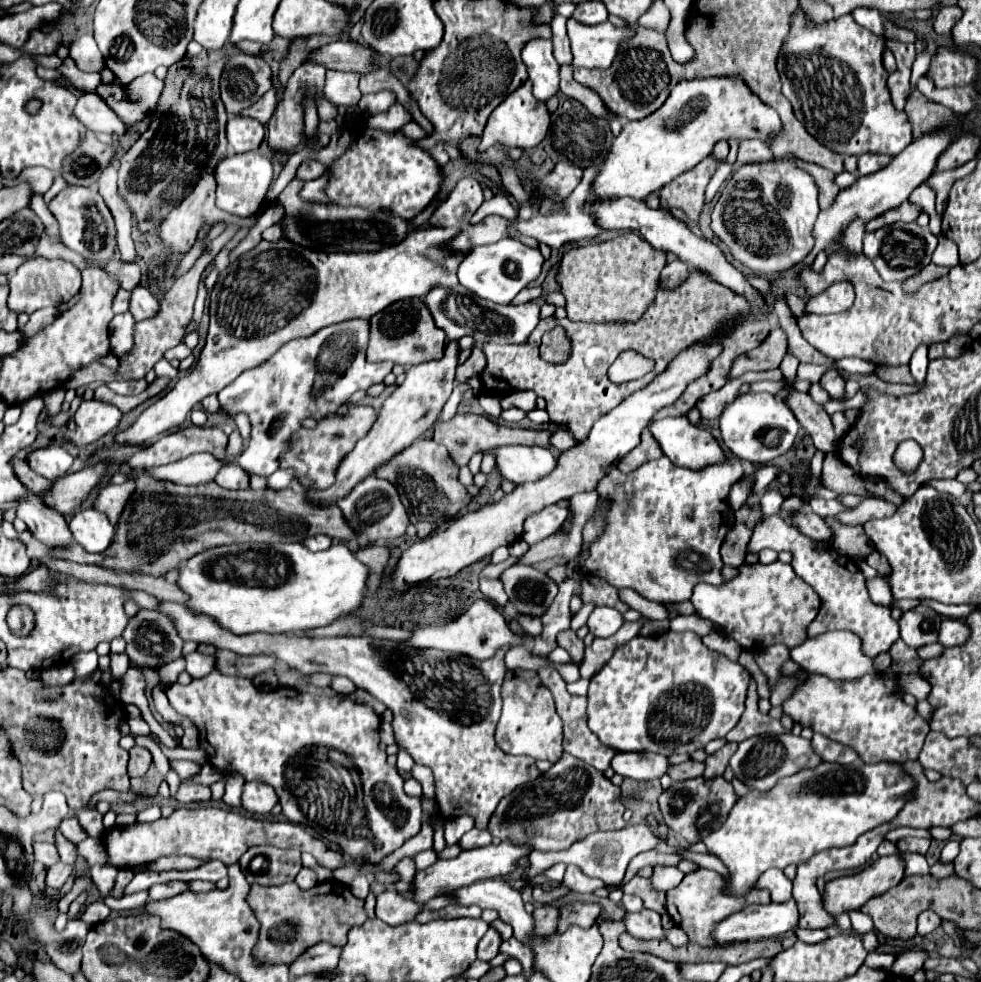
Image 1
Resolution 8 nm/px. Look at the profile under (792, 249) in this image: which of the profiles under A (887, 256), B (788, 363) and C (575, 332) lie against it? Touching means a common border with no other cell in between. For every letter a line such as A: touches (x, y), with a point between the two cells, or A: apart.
A: apart
B: apart
C: touches (760, 274)

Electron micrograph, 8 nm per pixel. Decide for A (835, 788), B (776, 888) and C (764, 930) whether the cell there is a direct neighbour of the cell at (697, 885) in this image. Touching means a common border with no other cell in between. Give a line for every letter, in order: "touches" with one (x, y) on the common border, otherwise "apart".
A: touches (733, 894)
B: touches (767, 889)
C: touches (731, 914)

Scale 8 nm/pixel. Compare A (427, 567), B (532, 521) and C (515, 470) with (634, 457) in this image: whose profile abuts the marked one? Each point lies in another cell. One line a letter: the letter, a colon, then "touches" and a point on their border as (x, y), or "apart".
A: touches (633, 448)
B: apart
C: apart

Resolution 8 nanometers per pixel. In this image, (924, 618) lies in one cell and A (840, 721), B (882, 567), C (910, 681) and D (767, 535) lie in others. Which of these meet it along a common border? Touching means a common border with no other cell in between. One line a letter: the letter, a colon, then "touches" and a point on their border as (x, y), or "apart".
A: touches (907, 644)
B: apart
C: apart
D: touches (899, 629)

